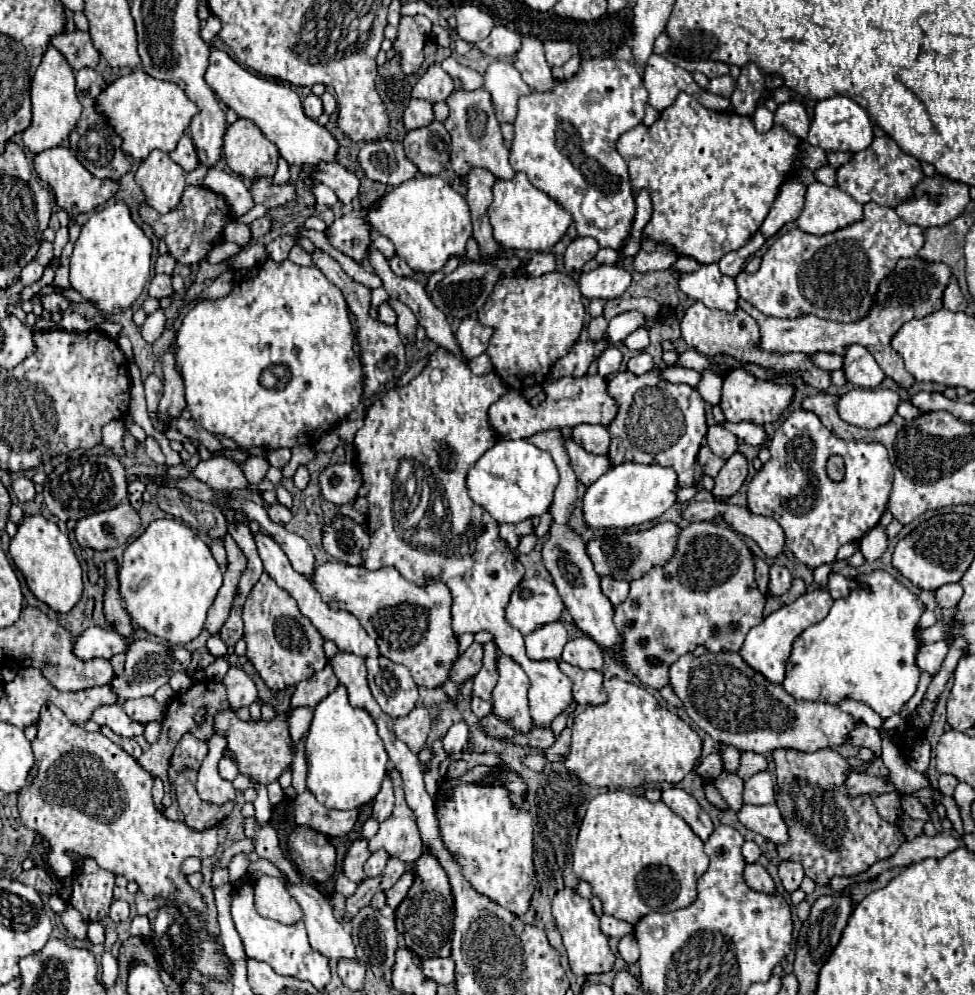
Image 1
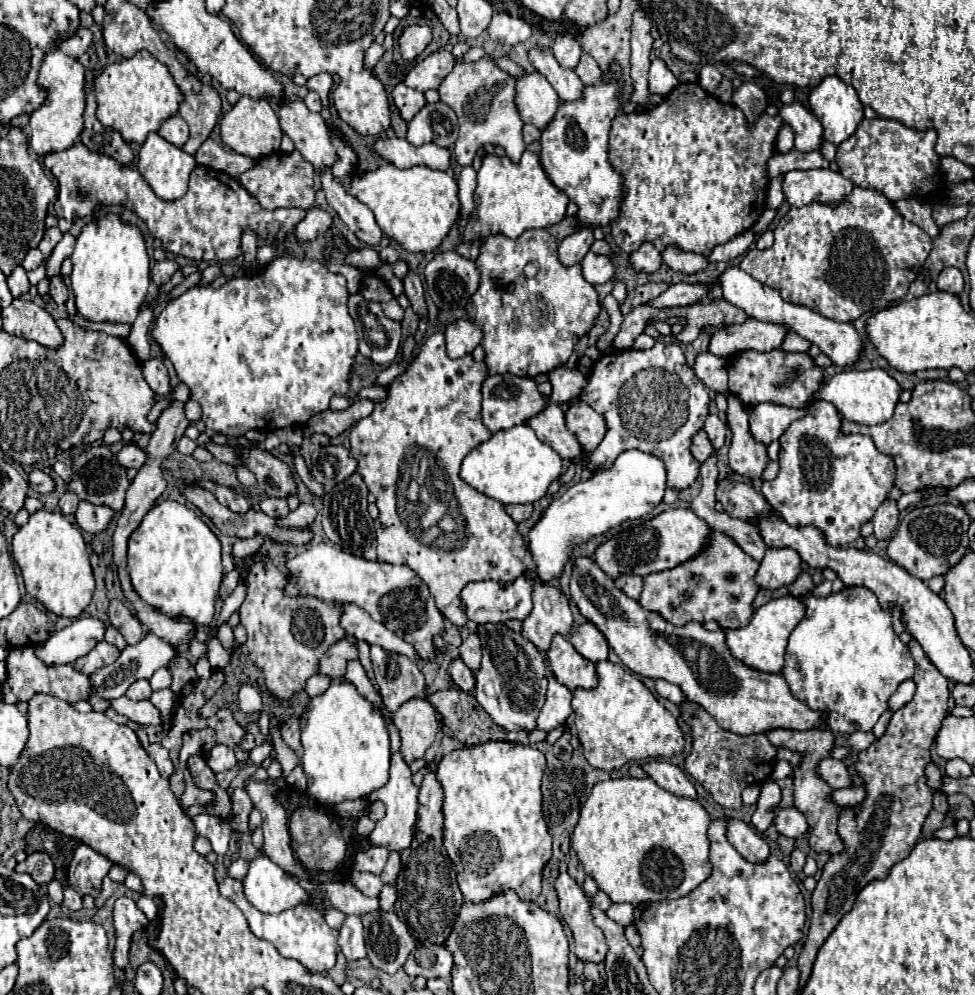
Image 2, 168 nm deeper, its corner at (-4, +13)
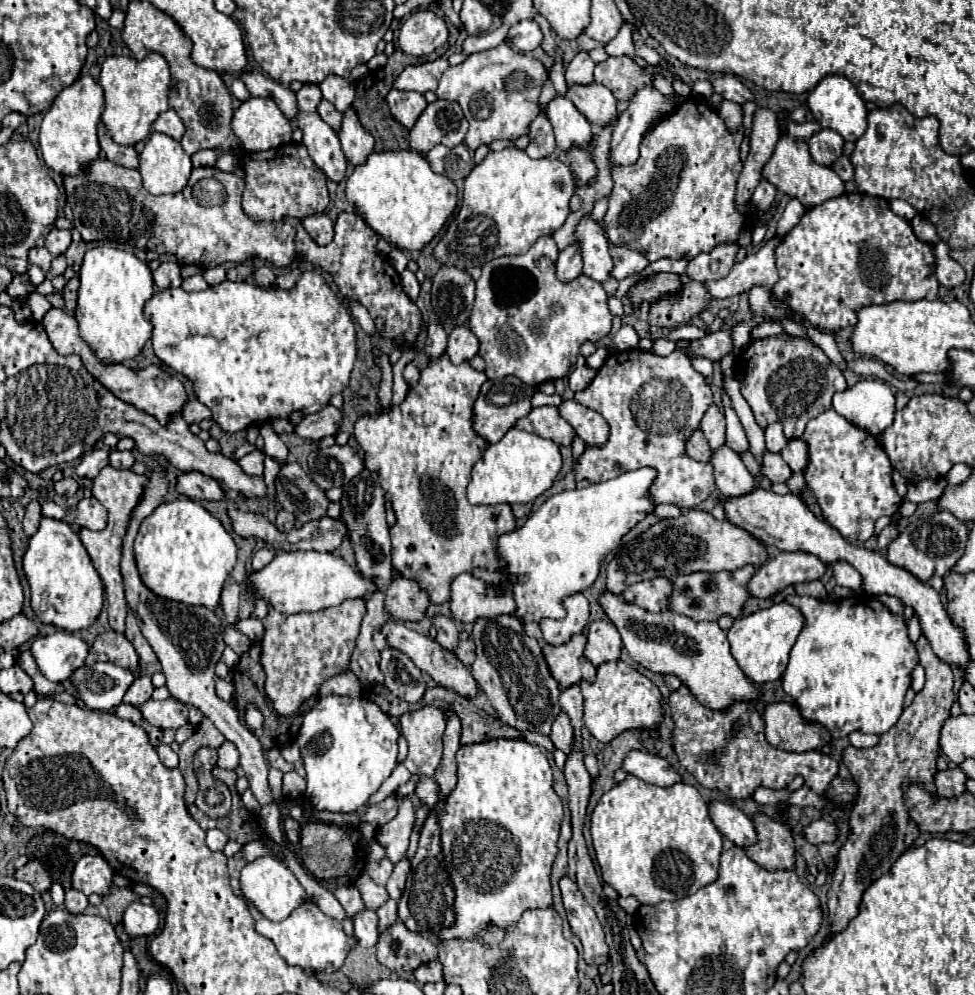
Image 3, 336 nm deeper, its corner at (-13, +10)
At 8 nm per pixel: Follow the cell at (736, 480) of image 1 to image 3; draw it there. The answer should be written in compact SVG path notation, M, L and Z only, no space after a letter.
M764 451L762 455L762 475L768 477L772 483L784 483L792 471L788 465L784 465L784 459L780 457L780 453L772 453L772 451Z

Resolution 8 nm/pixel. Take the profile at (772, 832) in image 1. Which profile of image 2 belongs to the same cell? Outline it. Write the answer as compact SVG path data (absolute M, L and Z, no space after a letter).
M777 808L775 824L777 824L779 834L787 838L801 838L809 830L805 816L797 808Z

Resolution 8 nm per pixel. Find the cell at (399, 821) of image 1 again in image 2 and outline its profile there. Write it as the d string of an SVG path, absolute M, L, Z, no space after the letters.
M399 752L391 754L391 772L389 772L387 784L383 788L379 788L379 790L375 790L375 792L369 794L371 800L381 800L385 804L385 808L387 808L385 818L379 820L375 824L375 830L369 834L371 844L385 846L387 850L397 850L397 852L409 848L409 844L413 840L413 830L415 830L415 820L417 820L417 808L419 808L417 794L419 794L419 788L411 780L409 766L403 762L403 758L401 758Z

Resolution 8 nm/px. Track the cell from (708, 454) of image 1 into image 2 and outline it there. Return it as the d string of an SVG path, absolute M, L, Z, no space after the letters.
M699 430L695 436L693 436L693 442L691 442L691 454L697 462L705 462L711 454L713 454L713 446L707 438L707 434L703 430Z

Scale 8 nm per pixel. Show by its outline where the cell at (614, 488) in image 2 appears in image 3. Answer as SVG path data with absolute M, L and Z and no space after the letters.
M640 467L586 489L562 491L542 503L514 533L502 535L498 539L498 553L508 565L506 571L516 575L516 581L508 585L518 601L514 617L524 623L540 621L542 617L562 619L566 611L560 599L588 589L598 577L604 555L612 551L636 523L654 511L650 487L656 475L656 469Z

